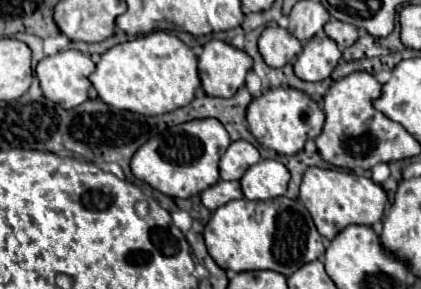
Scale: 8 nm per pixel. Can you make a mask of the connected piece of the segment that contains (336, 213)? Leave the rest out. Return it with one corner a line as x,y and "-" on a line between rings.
311,166
303,176
299,200
309,210
319,234
327,240
333,240
345,226
351,226
351,224
371,226
379,222
385,214
387,192
383,190
381,184
373,182
371,178
355,176
345,170

